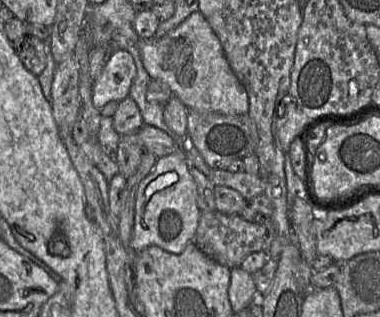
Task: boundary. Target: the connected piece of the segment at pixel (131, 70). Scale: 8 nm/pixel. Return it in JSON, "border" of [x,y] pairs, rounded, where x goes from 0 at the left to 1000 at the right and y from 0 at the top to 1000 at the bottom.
{"border":[[[305,158],[247,256],[245,328],[266,344],[287,319],[321,319],[339,303],[361,215],[347,174],[332,158]]]}

